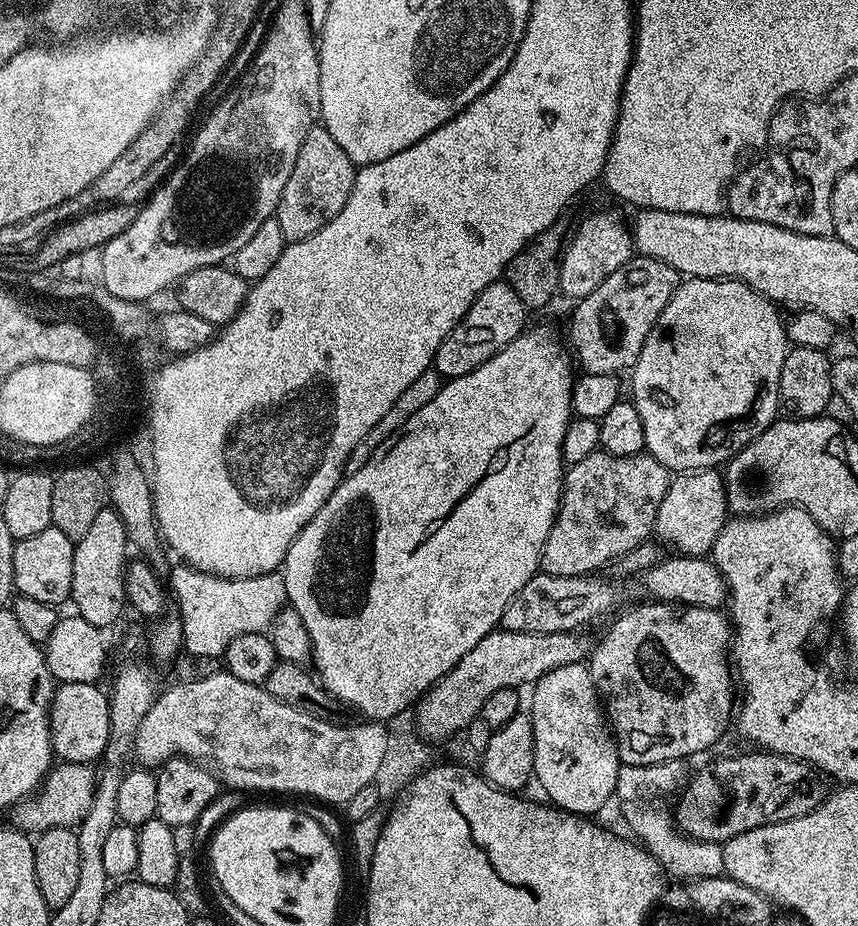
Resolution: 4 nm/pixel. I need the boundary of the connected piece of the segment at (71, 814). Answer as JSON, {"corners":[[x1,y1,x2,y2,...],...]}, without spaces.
{"corners":[[57,763,32,795,12,805,11,827,18,828,25,834,39,834,51,828,75,829,86,818,92,805,92,793,97,785,94,776,92,780,92,770,92,764]]}

